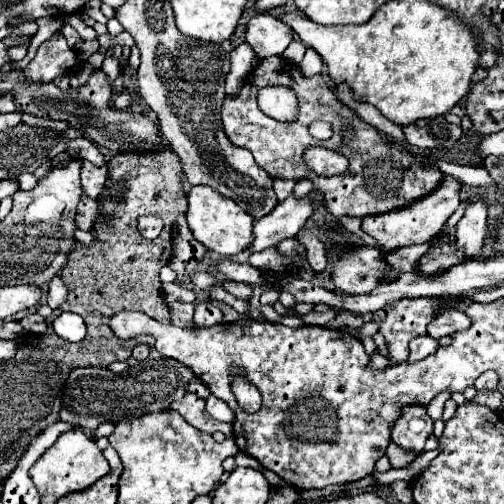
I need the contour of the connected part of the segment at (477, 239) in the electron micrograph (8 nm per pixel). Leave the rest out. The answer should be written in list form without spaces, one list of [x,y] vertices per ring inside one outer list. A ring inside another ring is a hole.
[[[484,197],[472,199],[466,207],[464,217],[456,225],[456,245],[468,257],[476,257],[482,251],[484,235],[486,235],[486,211],[488,203]]]

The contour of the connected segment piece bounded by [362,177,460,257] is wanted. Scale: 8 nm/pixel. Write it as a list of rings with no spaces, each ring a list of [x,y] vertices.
[[[444,177],[442,185],[436,191],[432,191],[428,197],[422,197],[422,201],[414,201],[406,209],[400,209],[400,211],[394,211],[394,213],[382,213],[382,215],[376,215],[376,217],[364,217],[362,219],[362,231],[368,233],[380,245],[382,257],[384,257],[384,253],[398,251],[402,247],[422,245],[422,243],[430,241],[434,235],[438,235],[440,229],[444,227],[444,223],[448,221],[448,217],[458,209],[458,205],[460,205],[458,193],[460,193],[458,179]]]

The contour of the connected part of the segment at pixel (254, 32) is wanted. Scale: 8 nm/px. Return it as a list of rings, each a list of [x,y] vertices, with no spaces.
[[[260,13],[246,25],[246,43],[260,59],[282,55],[290,41],[292,29],[288,25],[282,25],[282,21],[272,17],[270,13]]]

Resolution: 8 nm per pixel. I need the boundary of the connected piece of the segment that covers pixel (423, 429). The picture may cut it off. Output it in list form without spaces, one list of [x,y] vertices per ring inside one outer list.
[[[406,405],[402,417],[394,421],[390,437],[406,451],[420,453],[432,433],[432,417],[428,417],[424,405]]]

